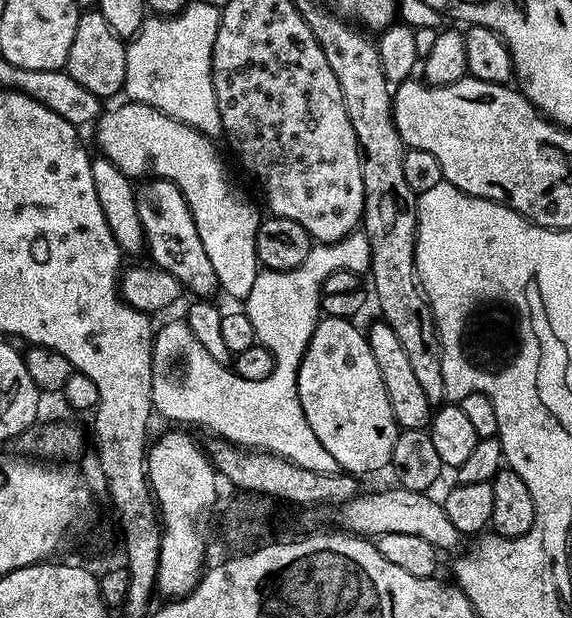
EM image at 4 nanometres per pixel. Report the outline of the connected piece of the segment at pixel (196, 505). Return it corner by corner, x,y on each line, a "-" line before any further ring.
172,428
169,434
164,434
160,439
153,441
146,451
146,461
148,464
148,484
152,488
154,501
158,507
158,521
162,527
160,532
160,551
158,552
158,580
156,581
156,589
163,597
168,600
184,598
198,583
206,569
204,563
204,549
208,546
208,517
212,514
212,505
216,502
216,482
218,483
218,475
216,467
212,465
207,453
203,449
196,447
196,442
188,434
183,434
183,429

